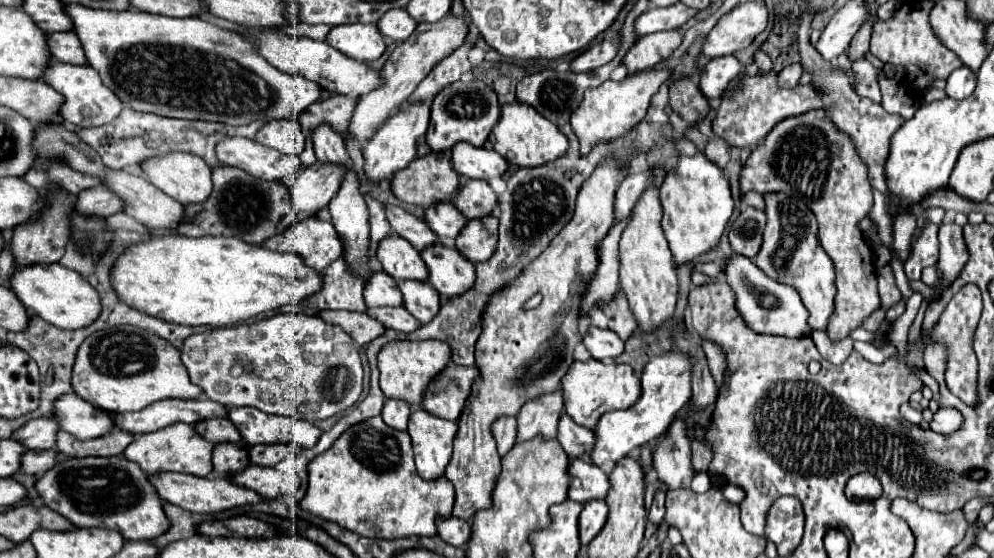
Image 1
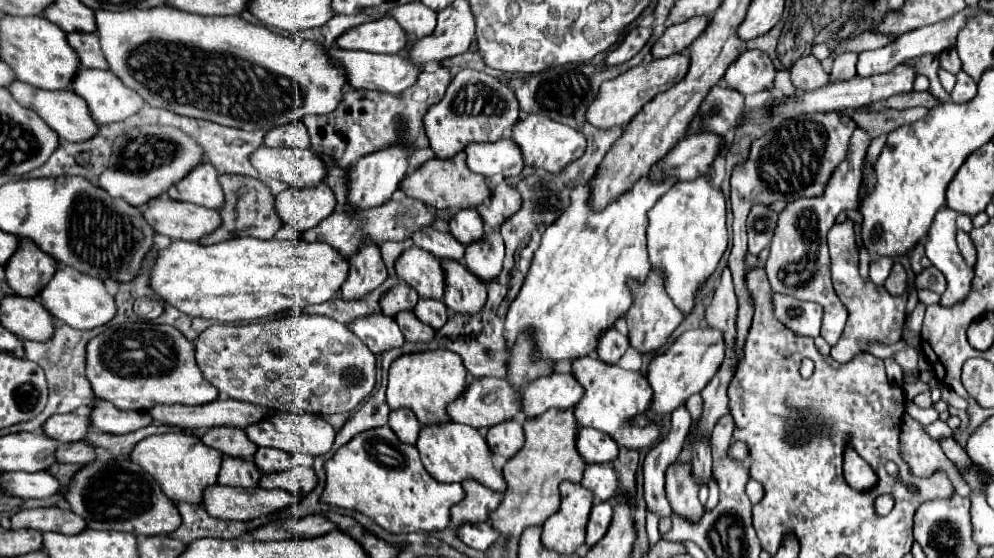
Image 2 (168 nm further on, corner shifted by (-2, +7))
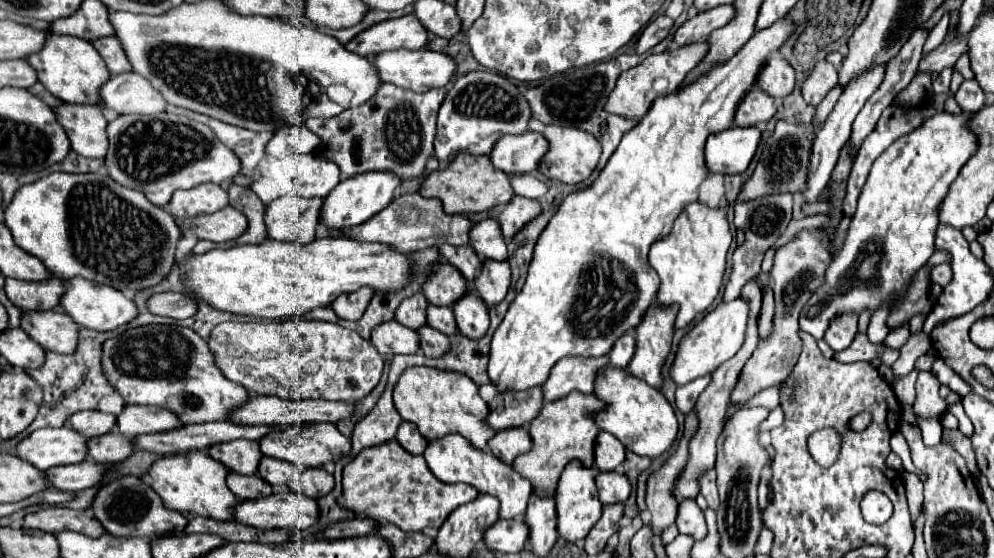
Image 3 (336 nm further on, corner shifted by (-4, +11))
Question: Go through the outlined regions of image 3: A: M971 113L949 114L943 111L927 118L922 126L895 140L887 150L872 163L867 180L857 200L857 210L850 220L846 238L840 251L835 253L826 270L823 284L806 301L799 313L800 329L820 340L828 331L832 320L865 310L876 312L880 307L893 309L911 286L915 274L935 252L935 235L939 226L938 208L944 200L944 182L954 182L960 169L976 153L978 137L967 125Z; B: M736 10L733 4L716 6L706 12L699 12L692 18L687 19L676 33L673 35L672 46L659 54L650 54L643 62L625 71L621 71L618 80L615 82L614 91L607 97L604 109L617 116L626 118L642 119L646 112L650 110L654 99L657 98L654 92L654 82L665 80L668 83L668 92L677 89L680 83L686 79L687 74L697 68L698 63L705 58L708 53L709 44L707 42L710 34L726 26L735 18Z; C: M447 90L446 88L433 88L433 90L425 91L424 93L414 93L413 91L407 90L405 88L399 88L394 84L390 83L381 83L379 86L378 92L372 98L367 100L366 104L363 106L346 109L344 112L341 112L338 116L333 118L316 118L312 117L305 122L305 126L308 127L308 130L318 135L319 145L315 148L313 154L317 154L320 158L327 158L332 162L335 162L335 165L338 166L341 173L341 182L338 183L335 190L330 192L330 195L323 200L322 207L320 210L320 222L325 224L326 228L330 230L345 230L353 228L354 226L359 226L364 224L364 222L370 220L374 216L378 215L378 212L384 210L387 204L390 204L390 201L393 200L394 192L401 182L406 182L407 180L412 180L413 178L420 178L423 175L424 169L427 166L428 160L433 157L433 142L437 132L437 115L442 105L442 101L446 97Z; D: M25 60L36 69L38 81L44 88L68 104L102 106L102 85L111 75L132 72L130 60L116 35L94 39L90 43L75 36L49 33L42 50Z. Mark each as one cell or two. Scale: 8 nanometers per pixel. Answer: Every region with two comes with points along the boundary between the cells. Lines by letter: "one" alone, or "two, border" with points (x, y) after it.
A: one
B: two, border (706, 41), (696, 41), (678, 46), (673, 45)
C: two, border (341, 181), (352, 175), (369, 170), (387, 170), (401, 181)
D: two, border (91, 43), (105, 63), (110, 75)

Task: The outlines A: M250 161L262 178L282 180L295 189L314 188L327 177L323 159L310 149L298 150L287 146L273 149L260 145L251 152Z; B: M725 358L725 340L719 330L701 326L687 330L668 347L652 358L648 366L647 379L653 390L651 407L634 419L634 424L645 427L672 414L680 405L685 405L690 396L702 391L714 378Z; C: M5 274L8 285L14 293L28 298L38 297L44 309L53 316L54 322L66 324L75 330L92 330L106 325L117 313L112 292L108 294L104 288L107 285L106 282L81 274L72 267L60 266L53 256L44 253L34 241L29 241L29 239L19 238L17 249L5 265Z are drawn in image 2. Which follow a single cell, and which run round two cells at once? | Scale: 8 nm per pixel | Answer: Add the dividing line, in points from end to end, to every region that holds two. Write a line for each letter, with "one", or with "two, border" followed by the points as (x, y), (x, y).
A: one
B: one
C: two, border (60, 267), (39, 290), (37, 296)

